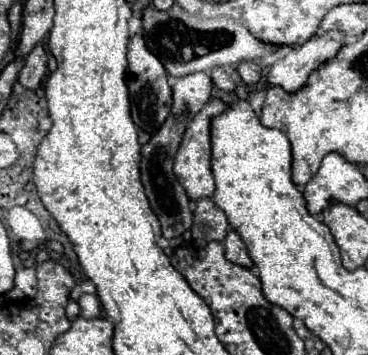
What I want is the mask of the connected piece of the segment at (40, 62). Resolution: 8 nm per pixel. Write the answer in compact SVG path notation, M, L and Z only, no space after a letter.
M35 46L25 56L25 64L23 64L21 72L19 72L19 82L29 90L37 90L37 86L41 86L41 82L45 80L47 60L47 54L43 50L43 46Z

